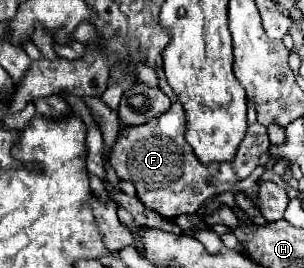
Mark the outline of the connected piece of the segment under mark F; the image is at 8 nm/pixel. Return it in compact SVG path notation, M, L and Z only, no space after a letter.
M173 103L169 111L151 123L123 127L121 137L113 145L109 163L119 179L131 181L135 185L139 201L165 219L175 219L185 213L193 215L199 205L235 189L235 183L239 181L233 163L203 165L195 157L191 145L185 139L185 111L181 103Z

